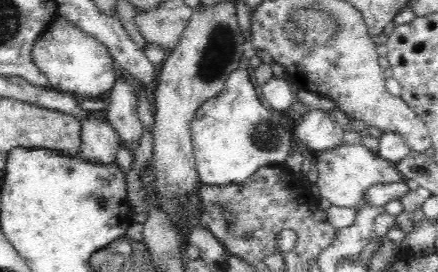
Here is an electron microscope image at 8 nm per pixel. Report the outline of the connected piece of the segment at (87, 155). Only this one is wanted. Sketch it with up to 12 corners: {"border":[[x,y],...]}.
{"border":[[81,119],[79,156],[115,165],[117,131],[102,119]]}

